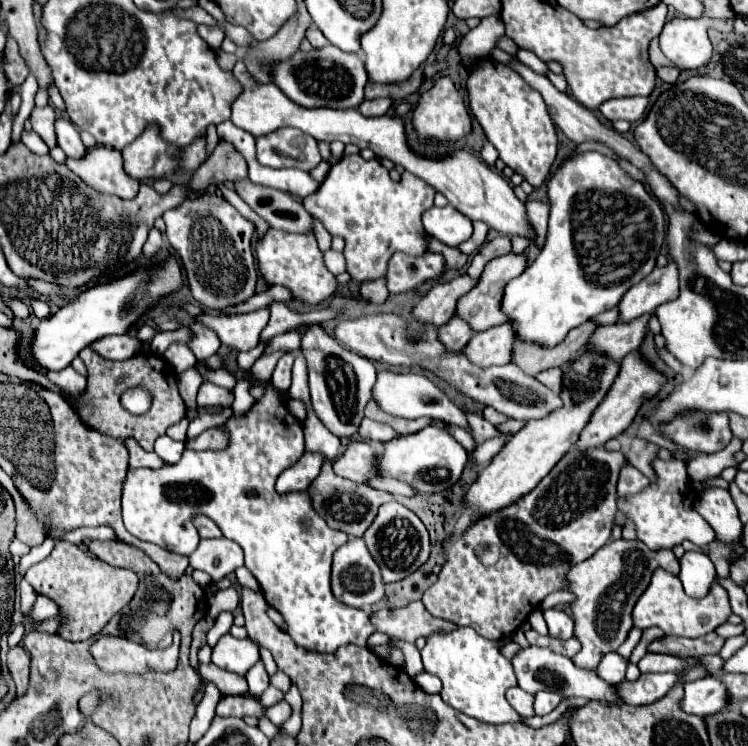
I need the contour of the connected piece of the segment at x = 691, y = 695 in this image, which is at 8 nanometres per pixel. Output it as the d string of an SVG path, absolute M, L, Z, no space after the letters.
M703 677L693 683L685 683L685 697L681 701L681 709L699 717L719 713L727 707L729 695L719 677Z

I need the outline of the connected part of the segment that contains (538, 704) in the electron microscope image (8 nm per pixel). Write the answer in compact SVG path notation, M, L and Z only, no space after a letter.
M541 691L541 693L535 695L535 713L537 715L547 715L559 705L559 701L561 701L561 697L557 693Z

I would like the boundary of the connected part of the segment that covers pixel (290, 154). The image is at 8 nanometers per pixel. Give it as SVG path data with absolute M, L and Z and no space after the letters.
M293 127L257 137L257 159L273 169L297 167L303 171L311 171L321 163L317 141Z

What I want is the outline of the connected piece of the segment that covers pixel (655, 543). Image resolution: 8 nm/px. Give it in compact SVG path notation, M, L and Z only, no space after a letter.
M653 459L651 467L657 479L651 481L637 495L627 495L617 499L617 515L613 523L619 527L625 527L627 521L633 521L637 539L643 541L651 551L673 549L683 541L691 541L699 547L707 547L715 539L715 531L695 509L697 491L693 487L693 481L687 475L685 463L675 459L669 459L669 461Z

